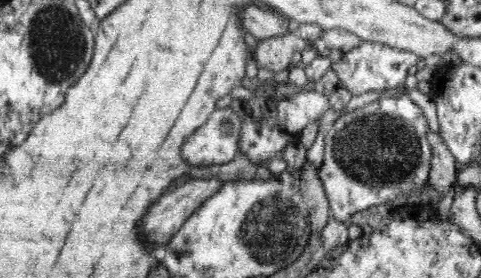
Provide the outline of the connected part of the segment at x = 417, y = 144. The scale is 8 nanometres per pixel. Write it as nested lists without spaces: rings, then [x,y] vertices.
[[[401,95],[397,98],[381,97],[377,102],[373,101],[372,103],[365,104],[364,107],[347,112],[337,118],[333,128],[324,134],[324,159],[318,171],[319,179],[321,179],[323,189],[325,189],[325,195],[327,195],[327,201],[329,201],[330,220],[344,221],[350,216],[362,212],[370,206],[390,205],[397,194],[409,194],[409,192],[415,190],[417,186],[427,182],[431,170],[431,156],[433,156],[431,143],[427,141],[427,132],[429,132],[429,130],[425,114],[421,111],[421,108],[408,97],[408,95]]]

